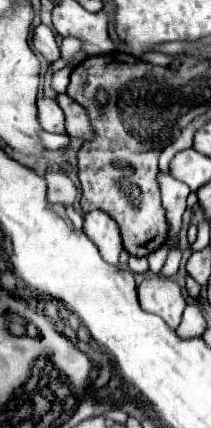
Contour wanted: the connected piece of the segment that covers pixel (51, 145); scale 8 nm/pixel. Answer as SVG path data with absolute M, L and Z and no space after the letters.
M42 131L40 133L40 141L42 145L46 145L48 149L60 149L60 147L66 147L70 137L68 135L56 135L56 133L48 133L48 131Z

